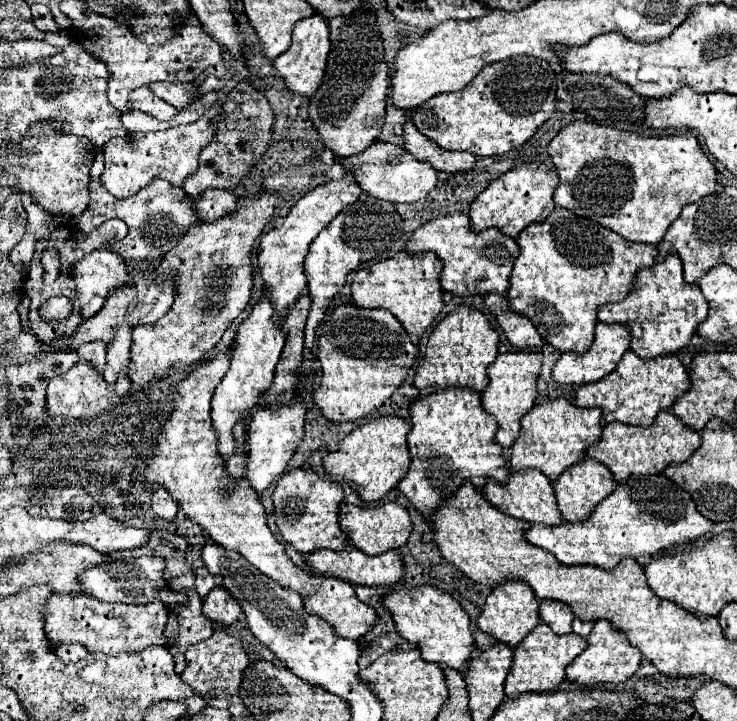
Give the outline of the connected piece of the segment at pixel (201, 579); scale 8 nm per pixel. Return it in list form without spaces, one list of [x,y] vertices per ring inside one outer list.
[[[199,568],[197,570],[197,580],[195,580],[195,590],[201,596],[201,600],[205,600],[205,596],[213,590],[219,588],[223,584],[223,580],[219,580],[219,576],[213,576],[207,568]]]

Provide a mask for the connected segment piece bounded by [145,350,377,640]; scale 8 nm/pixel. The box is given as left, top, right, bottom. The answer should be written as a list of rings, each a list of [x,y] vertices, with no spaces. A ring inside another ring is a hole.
[[[229,350],[217,352],[215,356],[211,356],[209,362],[201,362],[195,370],[191,370],[185,380],[173,386],[173,410],[169,412],[169,418],[165,420],[157,436],[153,456],[145,466],[147,488],[151,488],[153,484],[167,488],[179,508],[195,524],[199,524],[217,544],[227,550],[233,548],[279,586],[303,596],[307,612],[331,624],[337,636],[359,640],[373,628],[377,612],[357,600],[353,586],[339,578],[315,576],[307,570],[297,568],[285,554],[283,544],[277,542],[277,538],[271,534],[265,518],[265,508],[245,478],[235,484],[235,492],[219,492],[221,486],[227,488],[227,470],[217,452],[217,434],[211,426],[211,396],[215,392],[215,386],[227,374],[229,354]]]

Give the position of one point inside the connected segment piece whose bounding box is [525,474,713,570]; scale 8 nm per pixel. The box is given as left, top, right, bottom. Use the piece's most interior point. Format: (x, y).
(648, 514)

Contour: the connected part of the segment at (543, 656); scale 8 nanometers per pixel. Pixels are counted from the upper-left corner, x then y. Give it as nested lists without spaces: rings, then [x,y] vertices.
[[[539,624],[513,650],[513,664],[505,678],[505,696],[517,698],[525,692],[551,692],[565,680],[565,668],[587,648],[587,640],[577,634],[557,636],[547,624]]]

